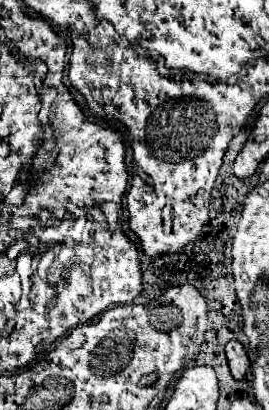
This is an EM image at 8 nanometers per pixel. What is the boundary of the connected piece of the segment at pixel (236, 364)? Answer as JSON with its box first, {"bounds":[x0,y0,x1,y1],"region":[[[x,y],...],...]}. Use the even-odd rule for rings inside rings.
{"bounds":[225,341,251,379],"region":[[[229,341],[227,347],[225,347],[225,353],[227,353],[227,361],[229,361],[229,369],[231,369],[231,375],[235,379],[243,379],[251,361],[243,349],[243,345],[239,341]]]}

